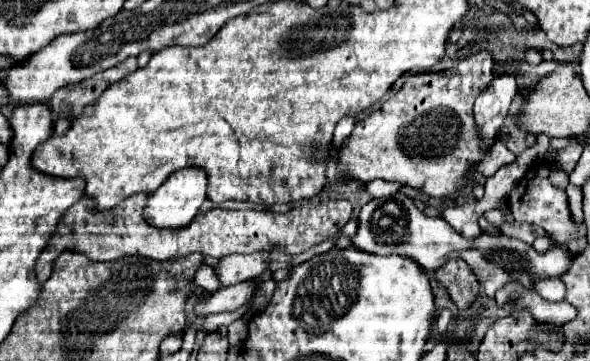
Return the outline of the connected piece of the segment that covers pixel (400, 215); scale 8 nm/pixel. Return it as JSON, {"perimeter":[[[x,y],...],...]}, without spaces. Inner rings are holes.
{"perimeter":[[[402,192],[394,196],[386,196],[386,198],[374,198],[368,204],[364,204],[364,208],[358,214],[358,230],[350,238],[350,242],[352,242],[352,248],[366,250],[370,254],[372,254],[372,244],[374,244],[378,254],[402,254],[406,258],[414,258],[414,262],[418,262],[418,266],[422,266],[422,270],[426,272],[434,272],[436,268],[440,268],[452,258],[466,260],[466,264],[476,274],[478,282],[484,286],[484,292],[488,298],[494,298],[496,290],[508,282],[520,282],[524,288],[534,288],[536,276],[540,278],[562,276],[572,262],[572,256],[568,254],[568,250],[562,250],[556,246],[546,254],[538,254],[532,244],[526,244],[516,238],[508,238],[504,234],[502,236],[484,234],[478,238],[462,238],[442,218],[430,218],[418,212],[414,202]]]}

